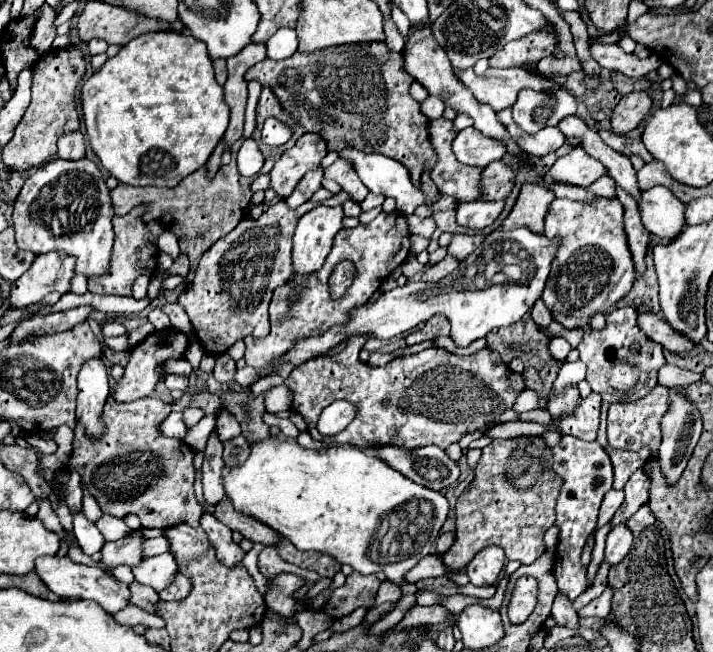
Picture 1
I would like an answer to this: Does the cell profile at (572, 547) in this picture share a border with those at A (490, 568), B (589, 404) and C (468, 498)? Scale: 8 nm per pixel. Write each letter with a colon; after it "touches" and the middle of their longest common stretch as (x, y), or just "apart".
A: apart
B: touches (578, 437)
C: touches (560, 485)

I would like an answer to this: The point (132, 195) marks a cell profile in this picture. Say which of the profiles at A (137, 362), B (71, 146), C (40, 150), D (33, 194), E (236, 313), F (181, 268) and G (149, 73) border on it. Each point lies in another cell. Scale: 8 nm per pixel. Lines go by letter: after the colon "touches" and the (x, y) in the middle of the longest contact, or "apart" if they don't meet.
A: apart
B: apart
C: apart
D: touches (111, 203)
E: touches (220, 238)
F: touches (186, 254)
G: touches (161, 186)

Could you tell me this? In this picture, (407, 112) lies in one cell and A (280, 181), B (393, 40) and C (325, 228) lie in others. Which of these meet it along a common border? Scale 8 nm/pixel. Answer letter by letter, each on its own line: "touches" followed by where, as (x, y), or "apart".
A: touches (321, 137)
B: touches (390, 50)
C: apart

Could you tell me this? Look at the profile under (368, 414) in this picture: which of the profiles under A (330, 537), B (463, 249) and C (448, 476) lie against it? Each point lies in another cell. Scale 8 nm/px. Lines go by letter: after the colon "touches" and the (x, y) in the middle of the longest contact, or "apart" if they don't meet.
A: touches (347, 444)
B: apart
C: touches (407, 449)

